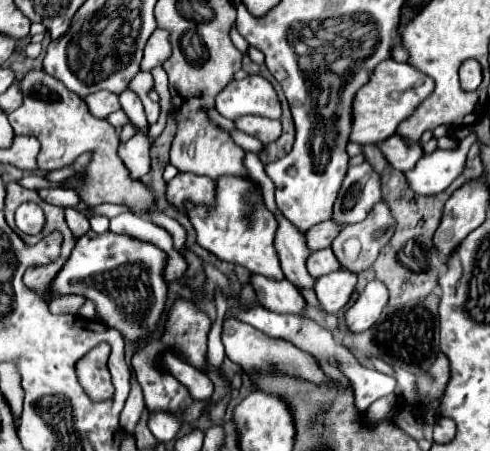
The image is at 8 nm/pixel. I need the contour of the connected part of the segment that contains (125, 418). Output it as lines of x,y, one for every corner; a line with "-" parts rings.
130,370
132,373
132,393
124,405
124,411
120,415
120,425
124,431
132,433
136,423
138,423
138,417
140,417
140,411
144,409
144,401
142,401
142,389
140,385
136,383
136,375
133,370

